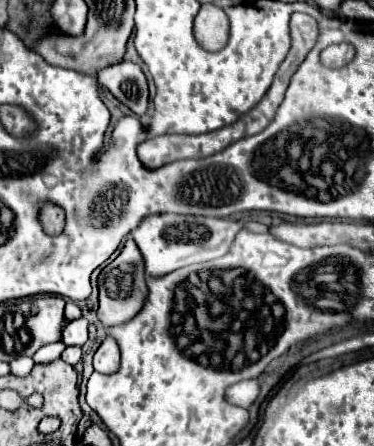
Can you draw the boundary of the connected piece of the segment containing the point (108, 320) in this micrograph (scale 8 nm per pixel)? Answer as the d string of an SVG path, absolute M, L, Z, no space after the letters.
M126 239L122 253L102 269L98 277L98 289L100 289L100 307L98 307L98 319L106 329L122 325L130 321L144 305L146 301L146 281L144 281L144 261L142 255L134 243L134 239Z

